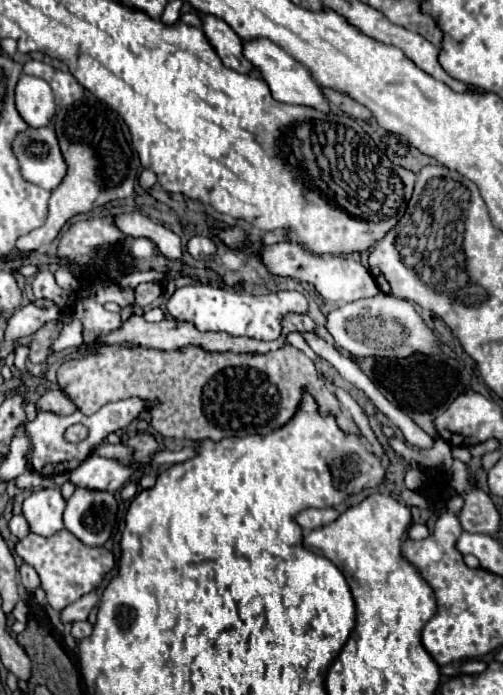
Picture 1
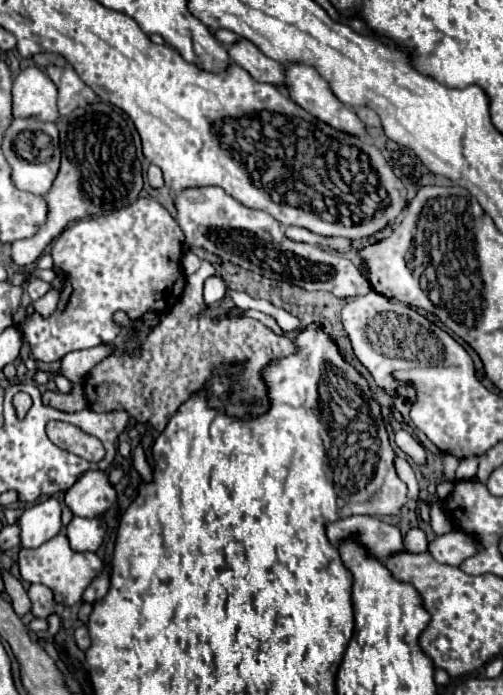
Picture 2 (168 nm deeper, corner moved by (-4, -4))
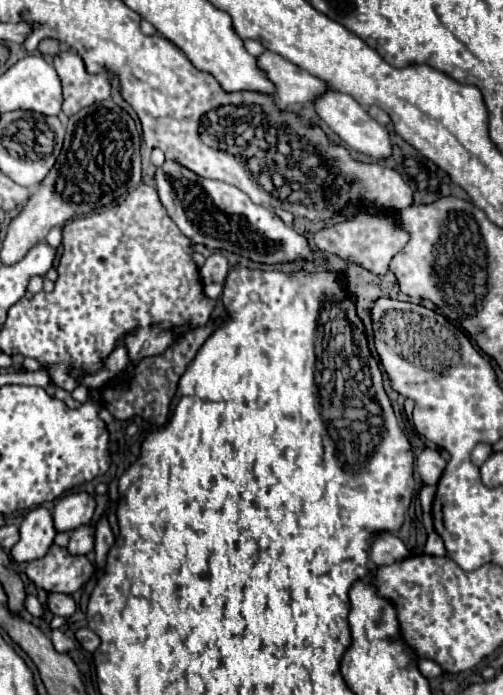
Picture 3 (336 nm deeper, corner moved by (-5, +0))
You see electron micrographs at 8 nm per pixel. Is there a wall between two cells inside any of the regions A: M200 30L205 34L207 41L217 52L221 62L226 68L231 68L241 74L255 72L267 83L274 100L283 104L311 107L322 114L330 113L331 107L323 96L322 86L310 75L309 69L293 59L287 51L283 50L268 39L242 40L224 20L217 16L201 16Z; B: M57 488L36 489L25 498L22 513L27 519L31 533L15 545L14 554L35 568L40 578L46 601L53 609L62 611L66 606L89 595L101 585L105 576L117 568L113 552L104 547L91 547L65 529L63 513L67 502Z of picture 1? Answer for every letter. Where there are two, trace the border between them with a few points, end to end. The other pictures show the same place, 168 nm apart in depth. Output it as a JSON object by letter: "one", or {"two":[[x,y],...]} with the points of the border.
{"A":{"two":[[242,40],[241,53],[251,64],[254,71]]},"B":{"two":[[64,529],[48,536],[34,532],[31,533]]}}

